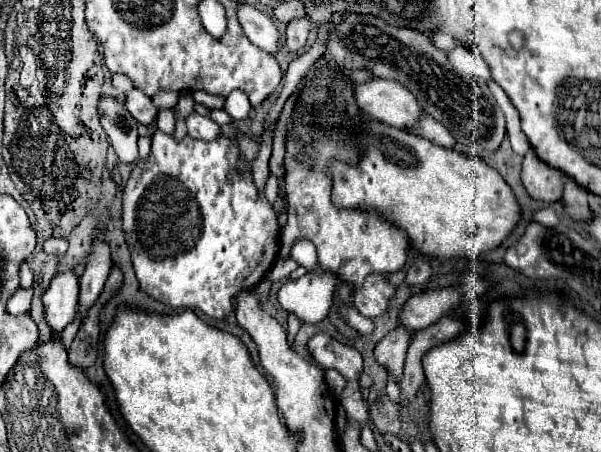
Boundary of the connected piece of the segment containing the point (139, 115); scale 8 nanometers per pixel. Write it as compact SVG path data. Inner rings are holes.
M134 88L128 92L126 98L126 108L130 110L130 114L144 126L150 126L156 122L158 116L158 108L152 104L152 98L146 96L142 90Z

